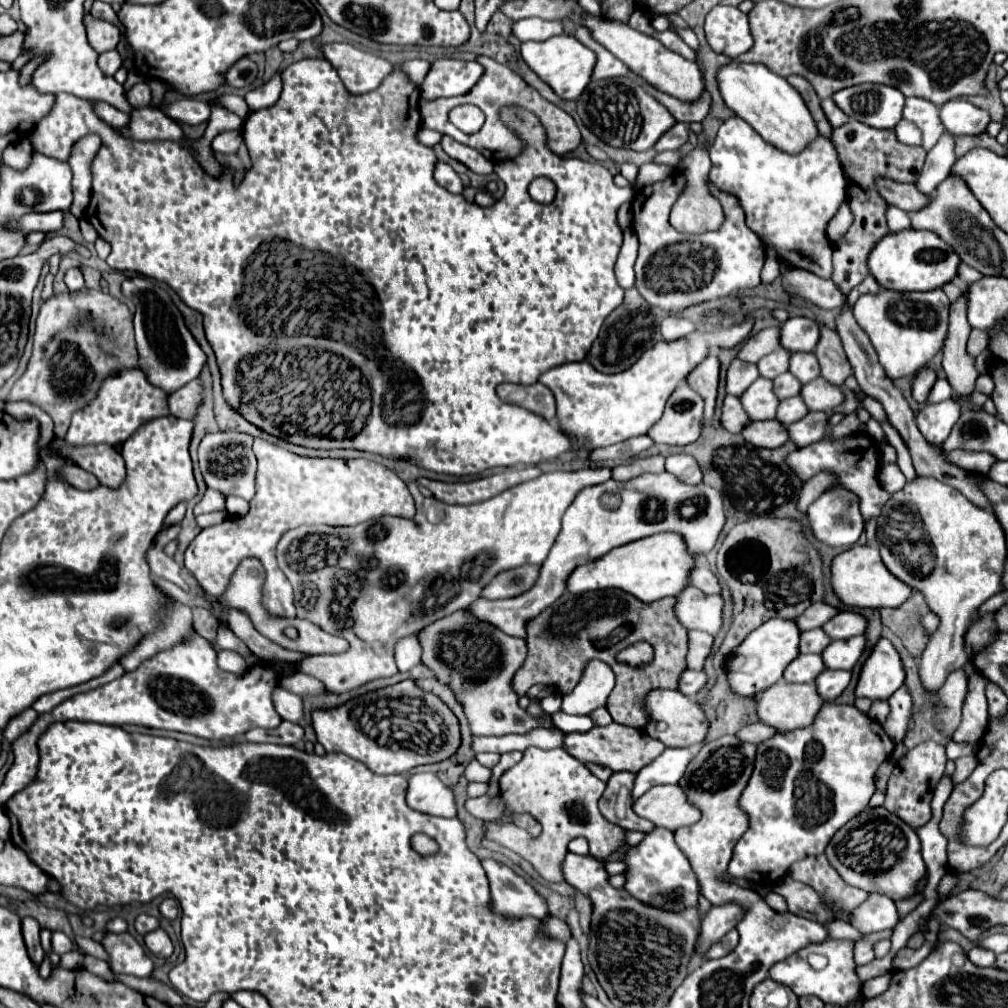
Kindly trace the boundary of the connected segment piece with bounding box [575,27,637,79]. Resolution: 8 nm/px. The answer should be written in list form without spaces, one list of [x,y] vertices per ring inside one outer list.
[[[579,27],[575,29],[575,37],[585,43],[589,49],[597,51],[597,65],[595,65],[595,71],[593,71],[593,79],[607,79],[607,77],[619,77],[619,75],[629,75],[631,79],[637,79],[617,57],[609,55],[605,51],[605,47],[593,43],[593,39],[589,39],[589,35],[585,35],[585,31],[581,31]]]

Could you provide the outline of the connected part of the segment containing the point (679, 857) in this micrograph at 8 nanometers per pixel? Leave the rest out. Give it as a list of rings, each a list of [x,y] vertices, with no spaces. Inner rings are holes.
[[[657,827],[651,833],[647,833],[641,845],[627,851],[625,863],[627,863],[625,891],[629,891],[635,899],[641,899],[641,903],[649,903],[653,907],[661,907],[667,911],[697,907],[697,891],[699,891],[697,877],[689,865],[689,859],[677,847],[671,831]]]

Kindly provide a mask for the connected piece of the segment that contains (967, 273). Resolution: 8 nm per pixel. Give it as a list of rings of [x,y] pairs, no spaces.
[[[961,265],[961,267],[959,267],[957,281],[963,283],[963,285],[969,285],[969,283],[973,283],[973,281],[979,281],[981,277],[983,277],[983,275],[981,275],[977,269],[973,269],[973,267],[969,267],[969,265]]]

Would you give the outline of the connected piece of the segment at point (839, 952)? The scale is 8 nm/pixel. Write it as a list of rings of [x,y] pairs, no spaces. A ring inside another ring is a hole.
[[[825,939],[823,943],[811,943],[811,945],[803,947],[801,951],[797,951],[795,955],[789,955],[787,959],[775,963],[769,971],[769,975],[773,981],[787,985],[799,997],[801,995],[815,995],[823,1003],[849,1007],[857,1001],[863,1001],[863,997],[861,997],[861,985],[863,983],[859,981],[859,977],[855,973],[857,965],[853,961],[853,947],[855,947],[855,941],[851,941],[851,939]],[[809,953],[823,953],[829,959],[827,967],[821,971],[813,971],[811,965],[807,963]]]

